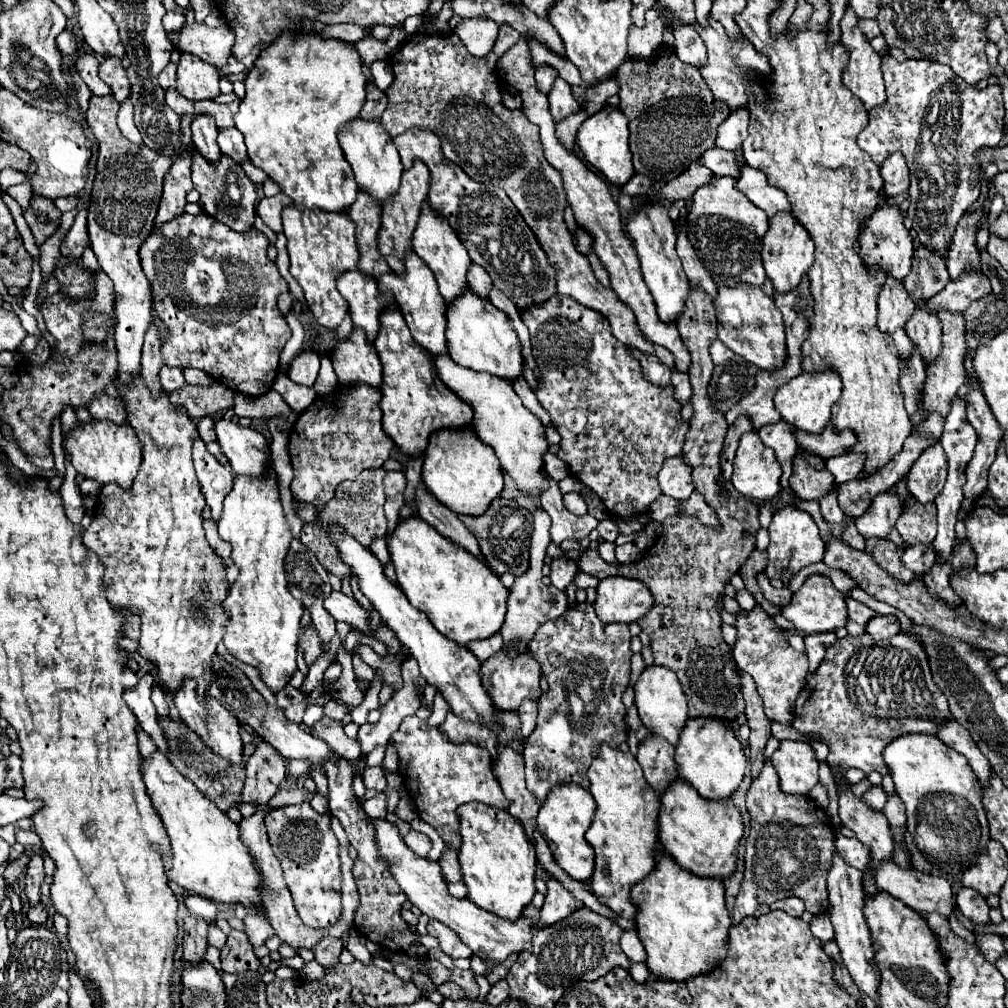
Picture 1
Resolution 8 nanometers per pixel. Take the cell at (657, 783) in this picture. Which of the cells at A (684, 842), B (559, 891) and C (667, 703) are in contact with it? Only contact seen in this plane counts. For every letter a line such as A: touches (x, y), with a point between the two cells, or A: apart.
A: touches (668, 786)
B: apart
C: touches (663, 737)

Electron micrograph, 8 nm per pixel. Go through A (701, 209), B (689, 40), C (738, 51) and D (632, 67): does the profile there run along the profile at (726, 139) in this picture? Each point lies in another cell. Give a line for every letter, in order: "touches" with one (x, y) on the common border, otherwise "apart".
A: apart
B: apart
C: touches (739, 106)
D: touches (718, 127)

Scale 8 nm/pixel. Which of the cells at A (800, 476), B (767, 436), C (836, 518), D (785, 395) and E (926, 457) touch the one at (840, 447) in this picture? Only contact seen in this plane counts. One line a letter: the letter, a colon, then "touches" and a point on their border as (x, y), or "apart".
A: touches (812, 453)
B: touches (796, 439)
C: apart
D: touches (812, 432)
E: apart

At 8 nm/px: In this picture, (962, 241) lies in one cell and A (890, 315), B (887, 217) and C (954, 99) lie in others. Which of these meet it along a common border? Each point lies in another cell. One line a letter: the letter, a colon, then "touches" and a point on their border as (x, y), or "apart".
A: apart
B: apart
C: touches (952, 233)

